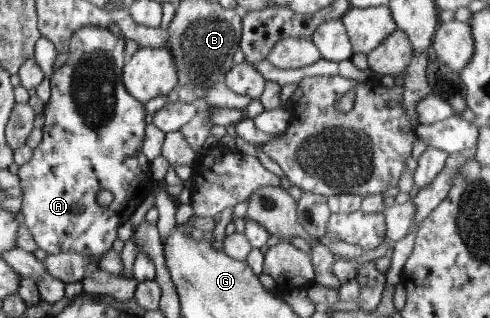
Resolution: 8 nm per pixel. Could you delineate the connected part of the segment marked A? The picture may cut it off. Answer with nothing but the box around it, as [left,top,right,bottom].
[16,25,156,262]

